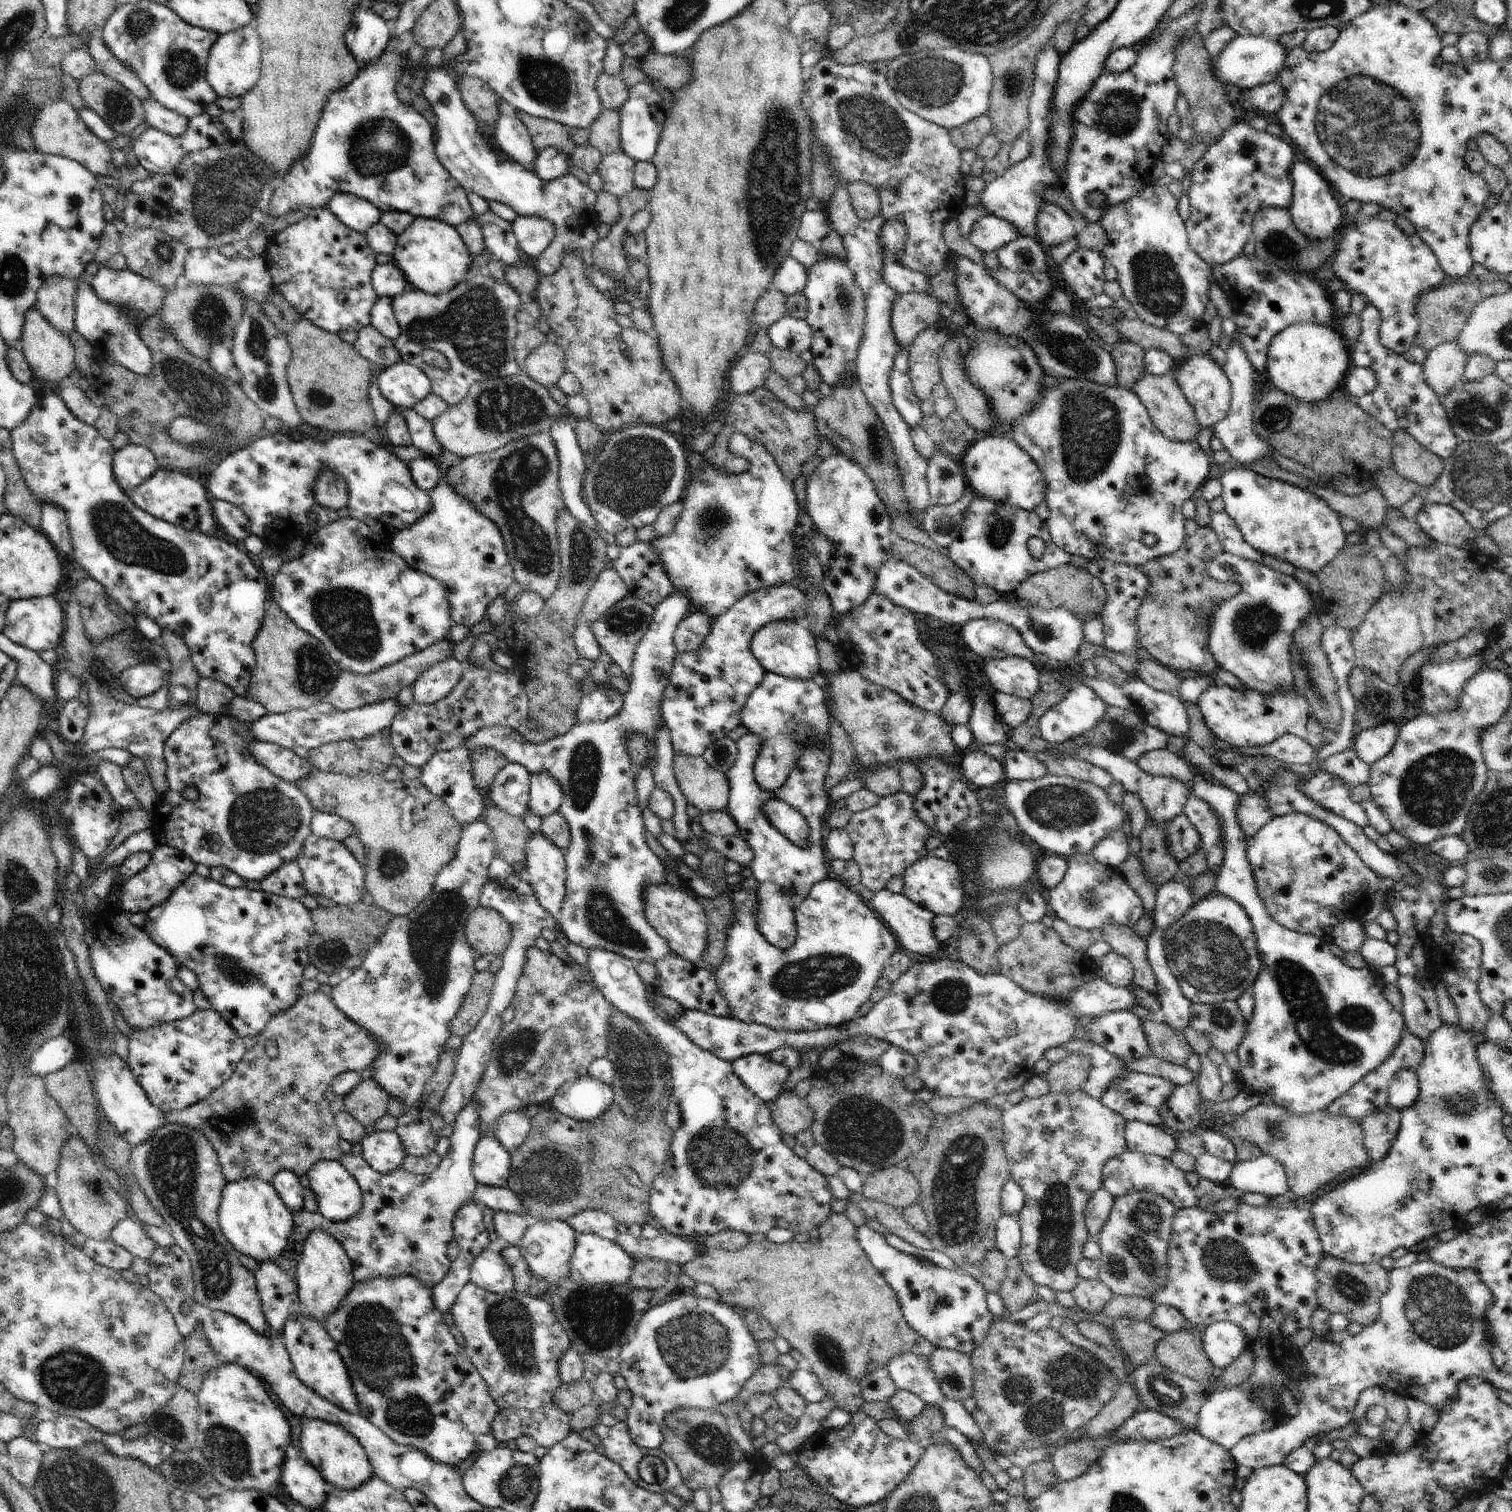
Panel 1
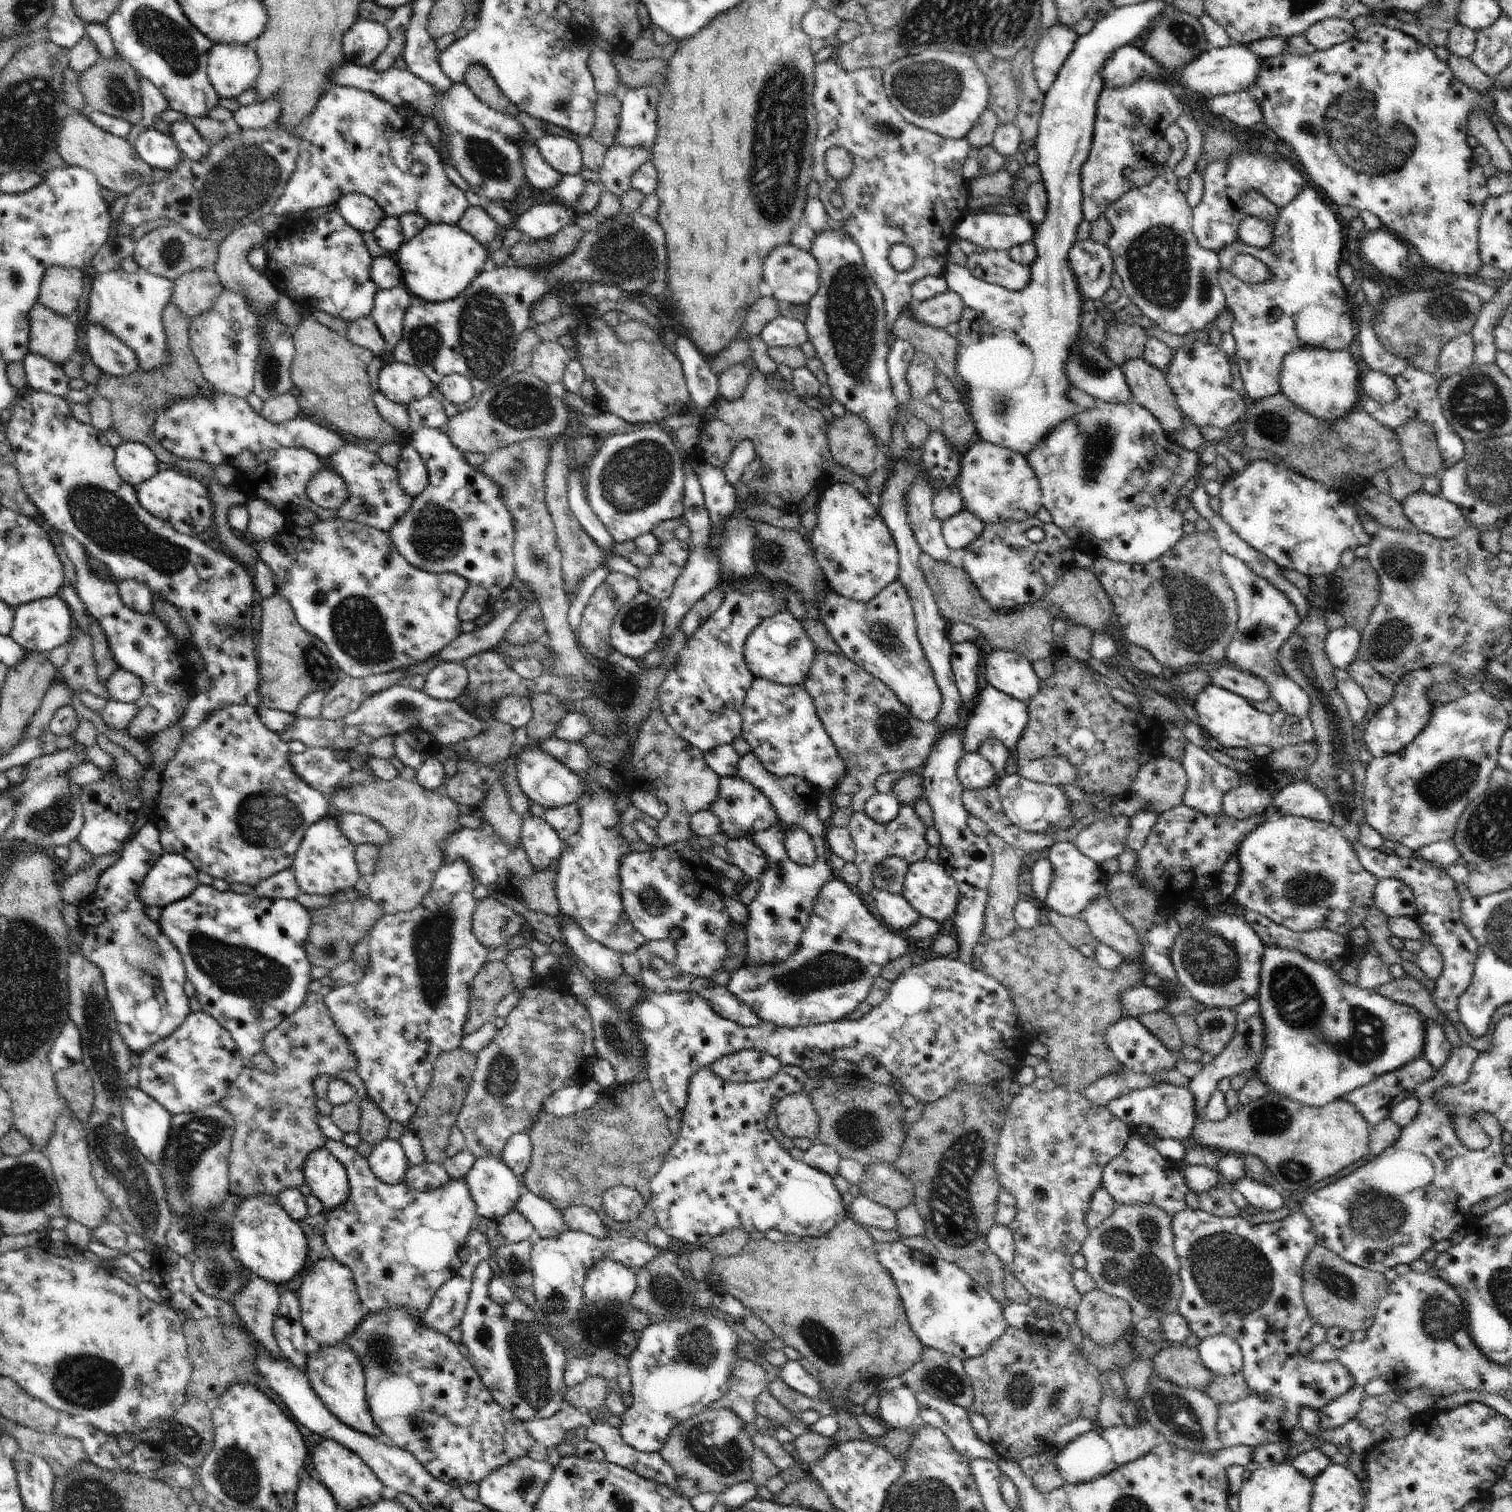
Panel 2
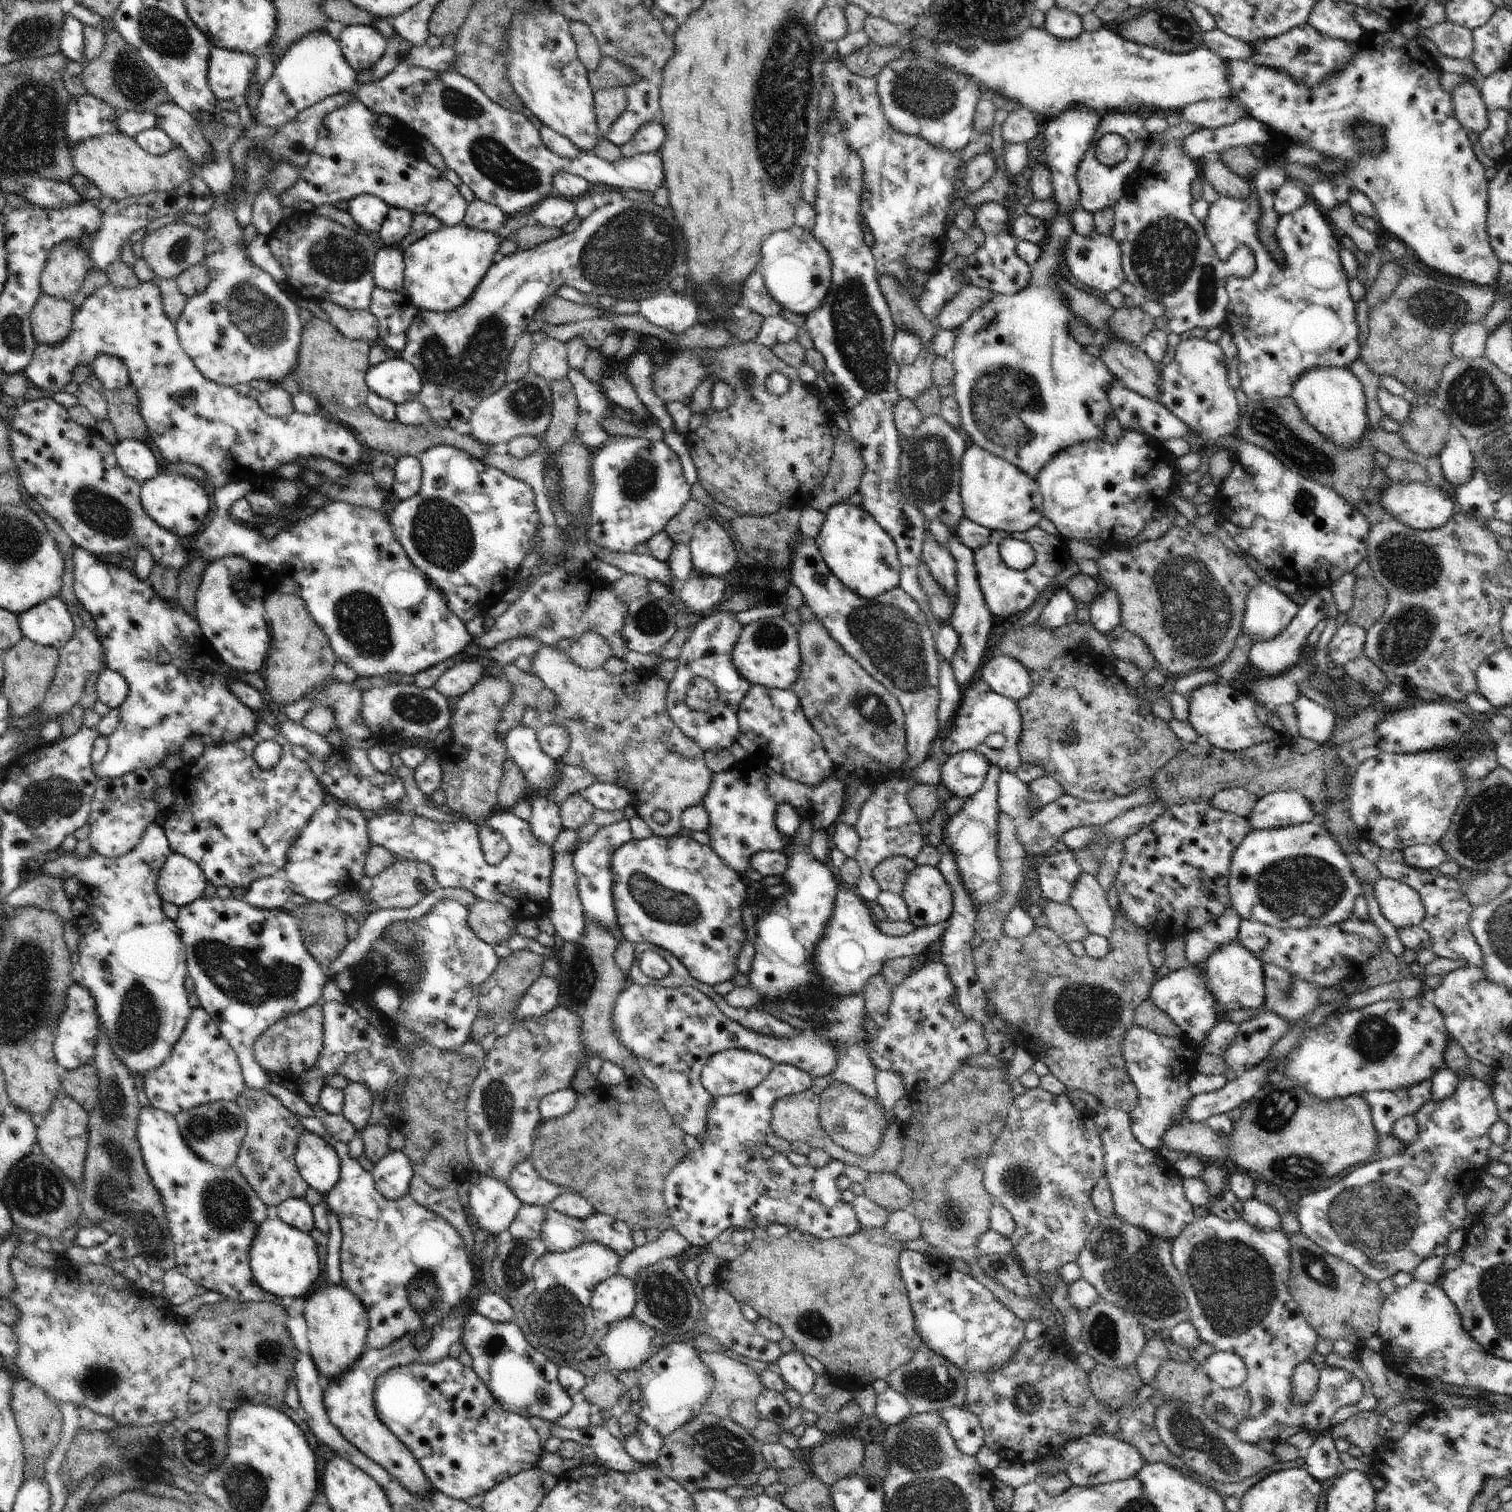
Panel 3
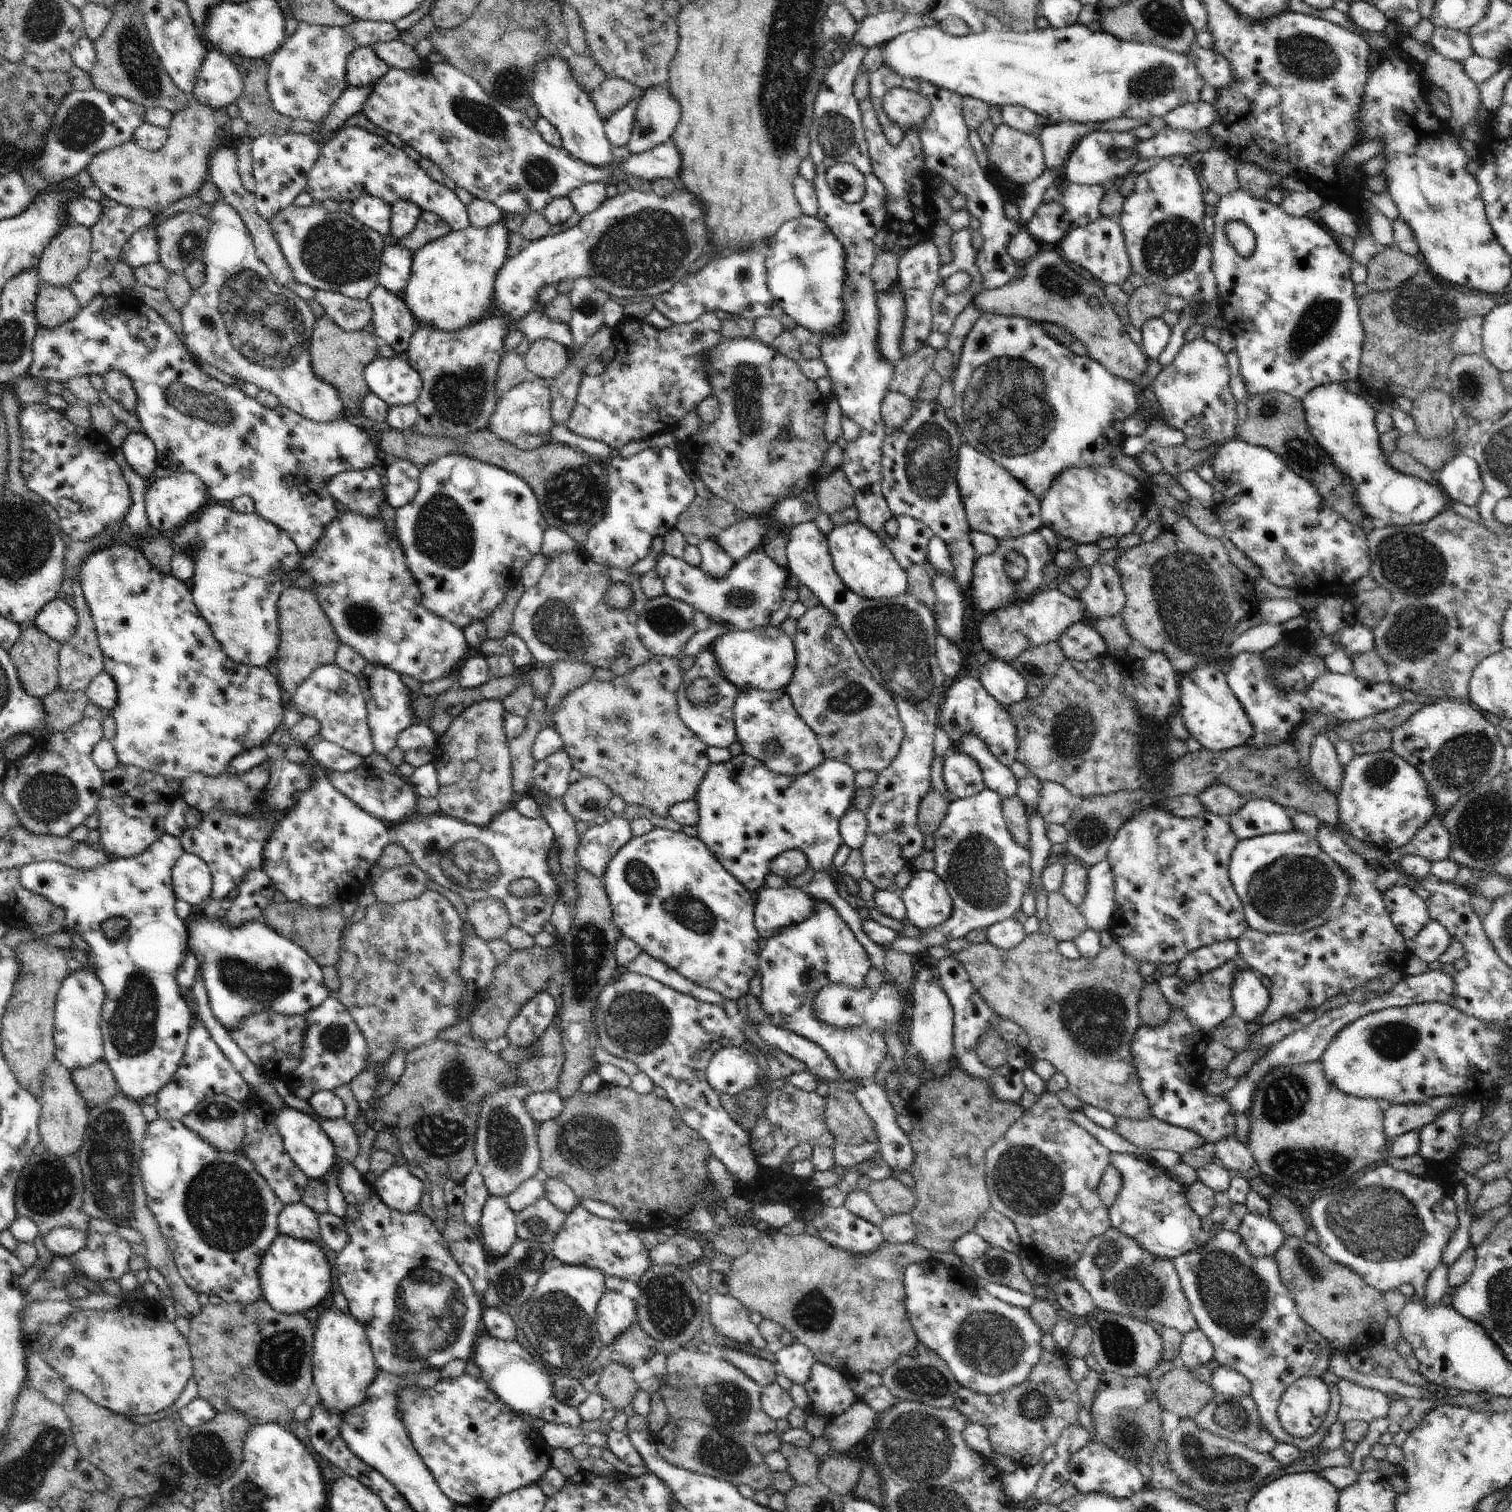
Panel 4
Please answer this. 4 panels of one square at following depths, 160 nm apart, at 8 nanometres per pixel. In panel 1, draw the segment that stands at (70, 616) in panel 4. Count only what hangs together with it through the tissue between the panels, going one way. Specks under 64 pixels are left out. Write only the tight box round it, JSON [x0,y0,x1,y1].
[2,595,65,653]

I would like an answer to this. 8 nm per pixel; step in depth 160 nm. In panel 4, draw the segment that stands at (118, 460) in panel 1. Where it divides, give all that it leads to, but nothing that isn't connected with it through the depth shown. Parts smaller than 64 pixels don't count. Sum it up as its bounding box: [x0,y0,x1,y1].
[121,431,157,480]

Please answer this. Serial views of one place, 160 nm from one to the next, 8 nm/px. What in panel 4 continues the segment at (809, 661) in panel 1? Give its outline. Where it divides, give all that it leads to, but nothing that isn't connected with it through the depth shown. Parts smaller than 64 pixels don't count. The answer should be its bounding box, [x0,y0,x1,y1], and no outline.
[710,626,797,691]

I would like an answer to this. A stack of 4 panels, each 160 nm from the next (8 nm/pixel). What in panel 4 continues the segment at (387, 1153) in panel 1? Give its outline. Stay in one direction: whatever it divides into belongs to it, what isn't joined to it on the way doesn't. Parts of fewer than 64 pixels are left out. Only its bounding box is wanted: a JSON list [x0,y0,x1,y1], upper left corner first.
[375,1165,423,1213]

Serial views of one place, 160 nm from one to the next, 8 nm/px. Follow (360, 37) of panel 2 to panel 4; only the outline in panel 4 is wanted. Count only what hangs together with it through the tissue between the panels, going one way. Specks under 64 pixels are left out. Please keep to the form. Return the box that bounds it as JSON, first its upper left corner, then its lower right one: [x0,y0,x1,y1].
[345,46,391,88]

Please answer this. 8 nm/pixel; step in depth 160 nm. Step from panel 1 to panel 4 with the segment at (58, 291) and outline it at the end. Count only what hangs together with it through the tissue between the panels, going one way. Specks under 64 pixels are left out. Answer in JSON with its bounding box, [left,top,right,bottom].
[36,222,91,286]

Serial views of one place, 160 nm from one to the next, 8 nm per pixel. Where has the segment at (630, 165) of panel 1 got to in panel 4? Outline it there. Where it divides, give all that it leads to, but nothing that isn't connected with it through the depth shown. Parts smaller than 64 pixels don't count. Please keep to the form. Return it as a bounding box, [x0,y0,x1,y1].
[626,85,678,155]

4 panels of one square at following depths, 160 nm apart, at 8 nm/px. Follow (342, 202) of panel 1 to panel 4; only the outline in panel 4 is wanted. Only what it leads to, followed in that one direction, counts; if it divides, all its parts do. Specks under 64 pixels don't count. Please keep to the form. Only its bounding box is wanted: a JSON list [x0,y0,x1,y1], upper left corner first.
[351,195,391,239]

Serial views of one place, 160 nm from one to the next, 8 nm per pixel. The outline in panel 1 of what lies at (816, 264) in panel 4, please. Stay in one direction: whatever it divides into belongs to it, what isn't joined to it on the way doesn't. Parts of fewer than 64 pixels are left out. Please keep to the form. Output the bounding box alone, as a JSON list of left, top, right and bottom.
[768,255,809,296]

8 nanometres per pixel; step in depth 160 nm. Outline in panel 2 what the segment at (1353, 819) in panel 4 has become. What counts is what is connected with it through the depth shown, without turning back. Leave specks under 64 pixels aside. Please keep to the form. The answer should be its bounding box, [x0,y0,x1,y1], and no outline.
[1365,686,1509,853]

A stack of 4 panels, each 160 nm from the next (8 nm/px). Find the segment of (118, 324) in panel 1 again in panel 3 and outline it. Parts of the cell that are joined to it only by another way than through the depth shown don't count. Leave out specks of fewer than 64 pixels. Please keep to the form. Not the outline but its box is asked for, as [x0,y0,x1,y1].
[92,355,131,391]

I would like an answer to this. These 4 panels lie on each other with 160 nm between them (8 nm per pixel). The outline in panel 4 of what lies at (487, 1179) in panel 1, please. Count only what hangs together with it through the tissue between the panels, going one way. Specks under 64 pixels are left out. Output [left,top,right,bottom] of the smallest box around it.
[478,1196,518,1260]

